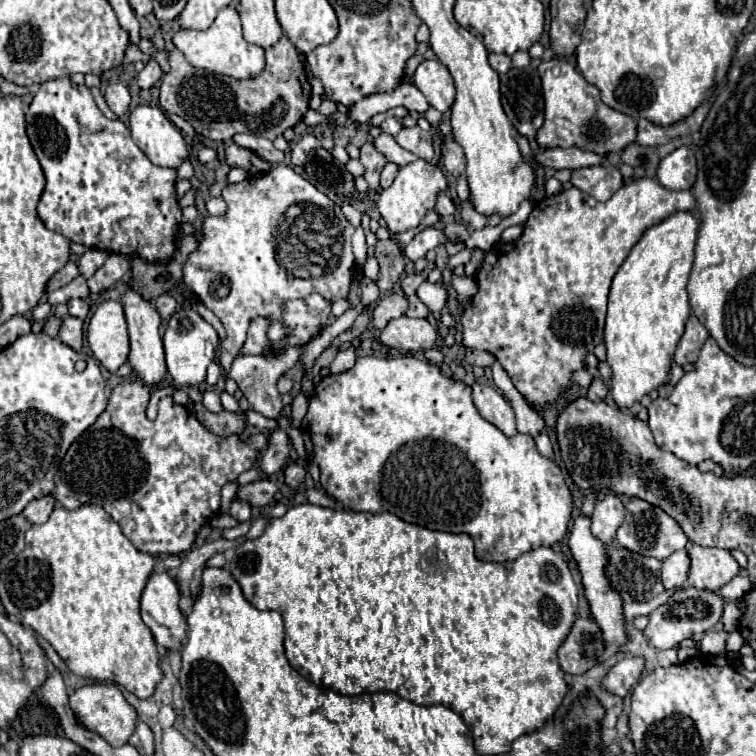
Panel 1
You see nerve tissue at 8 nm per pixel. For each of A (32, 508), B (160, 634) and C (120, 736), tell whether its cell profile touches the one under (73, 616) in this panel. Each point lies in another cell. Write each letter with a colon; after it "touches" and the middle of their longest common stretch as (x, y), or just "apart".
A: touches (45, 521)
B: touches (140, 612)
C: touches (106, 682)

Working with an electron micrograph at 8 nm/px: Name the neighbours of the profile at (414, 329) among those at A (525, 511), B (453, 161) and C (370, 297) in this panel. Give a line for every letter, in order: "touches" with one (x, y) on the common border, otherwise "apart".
A: touches (409, 353)
B: apart
C: apart

